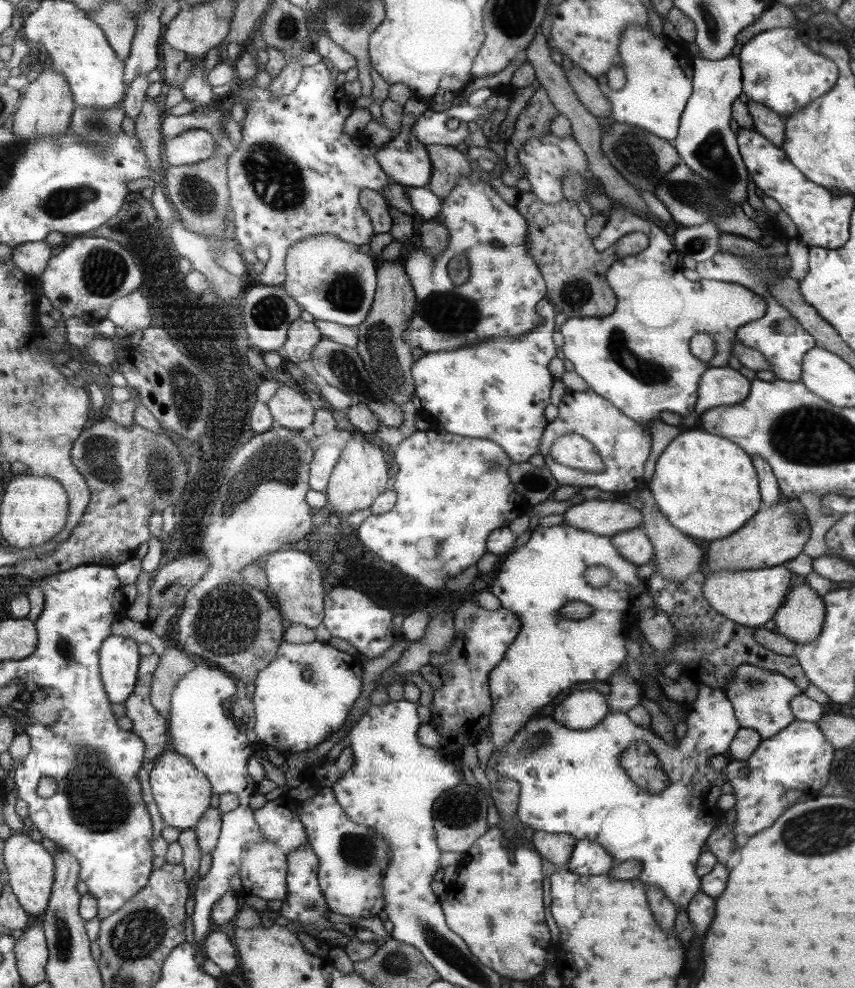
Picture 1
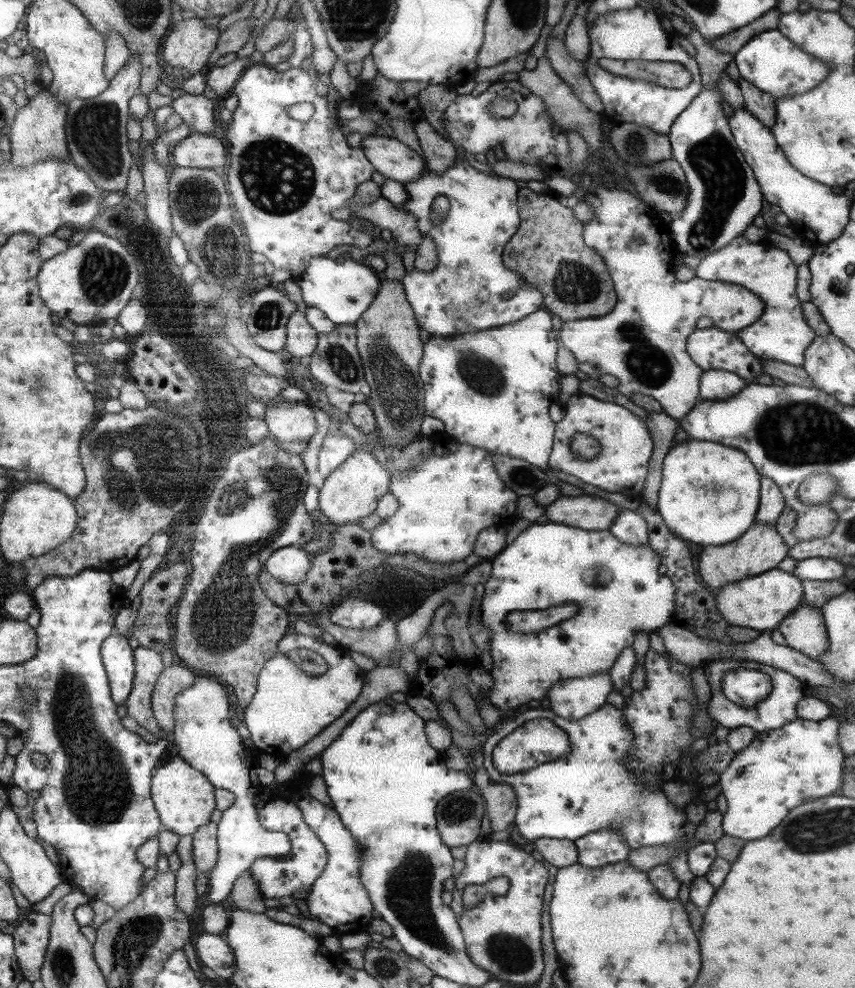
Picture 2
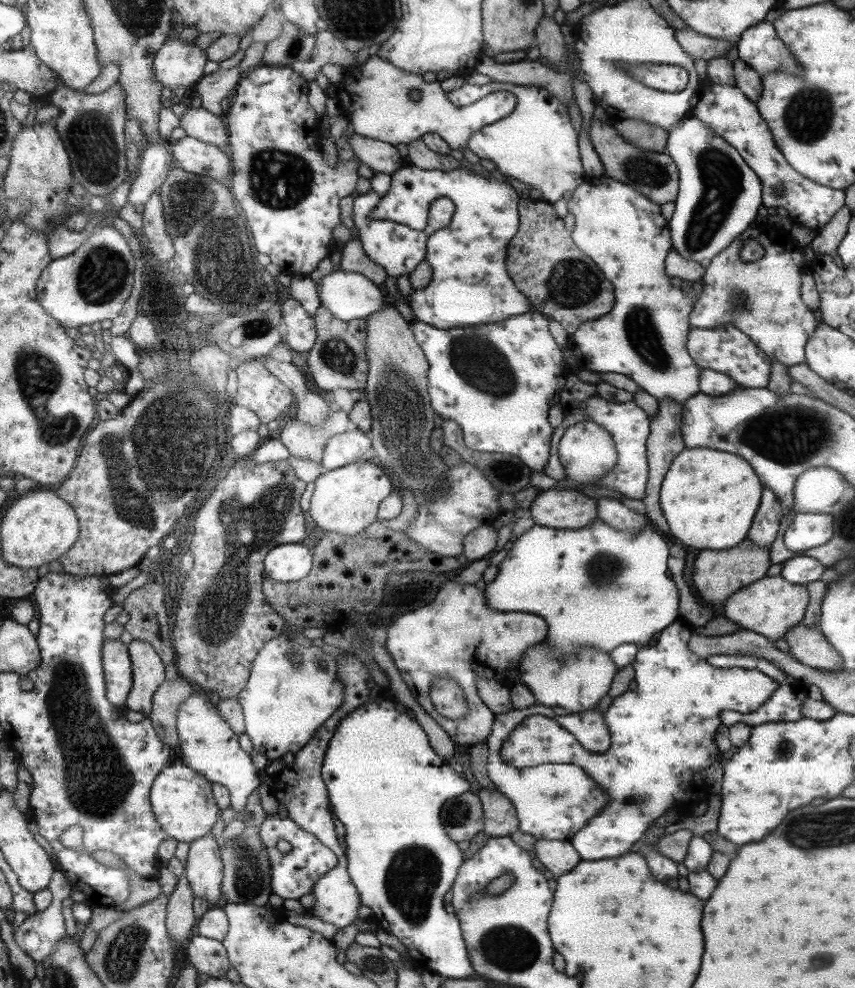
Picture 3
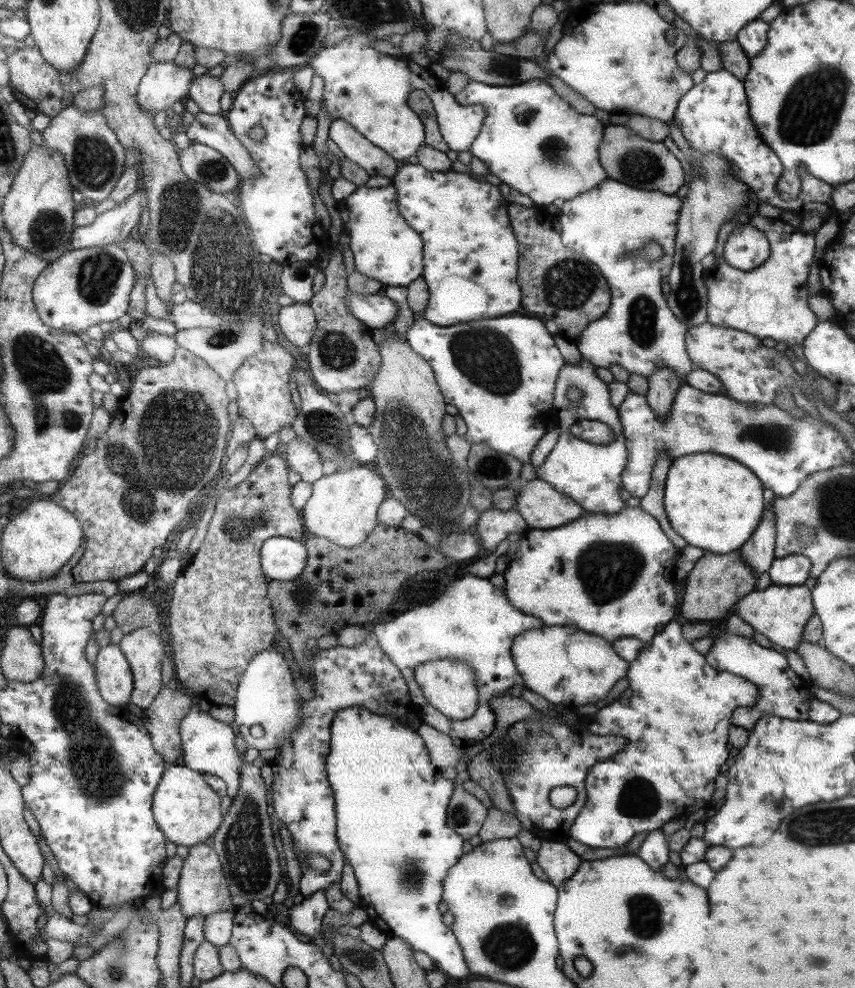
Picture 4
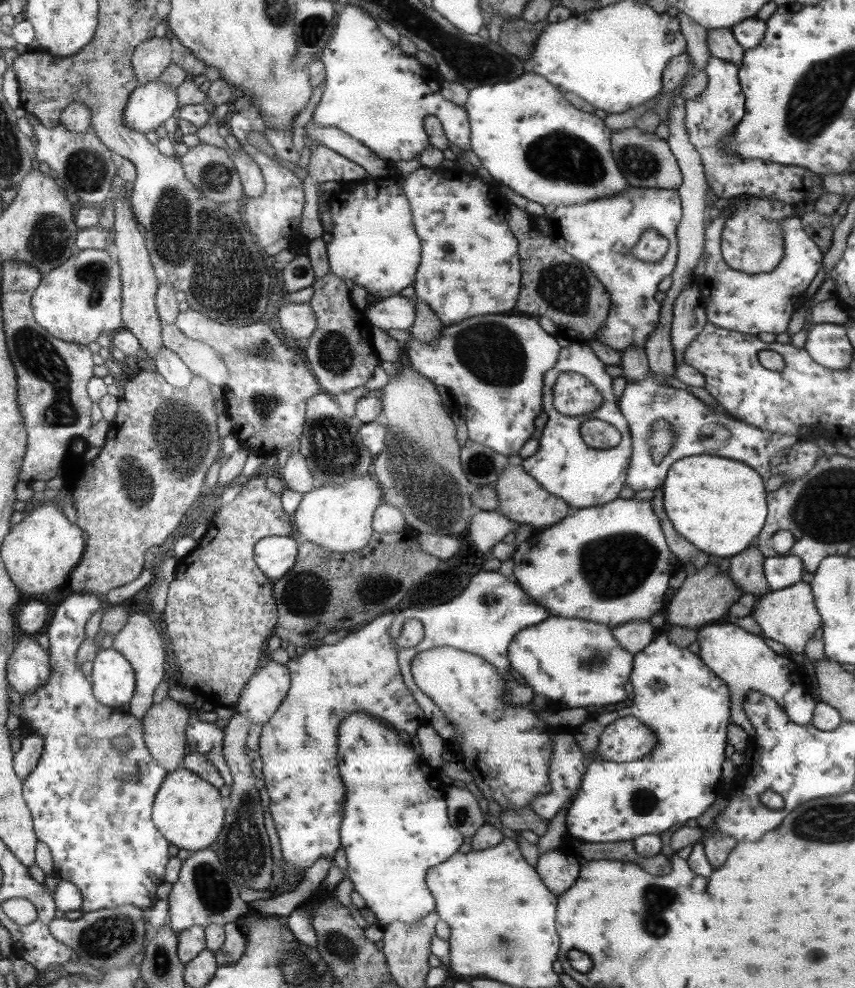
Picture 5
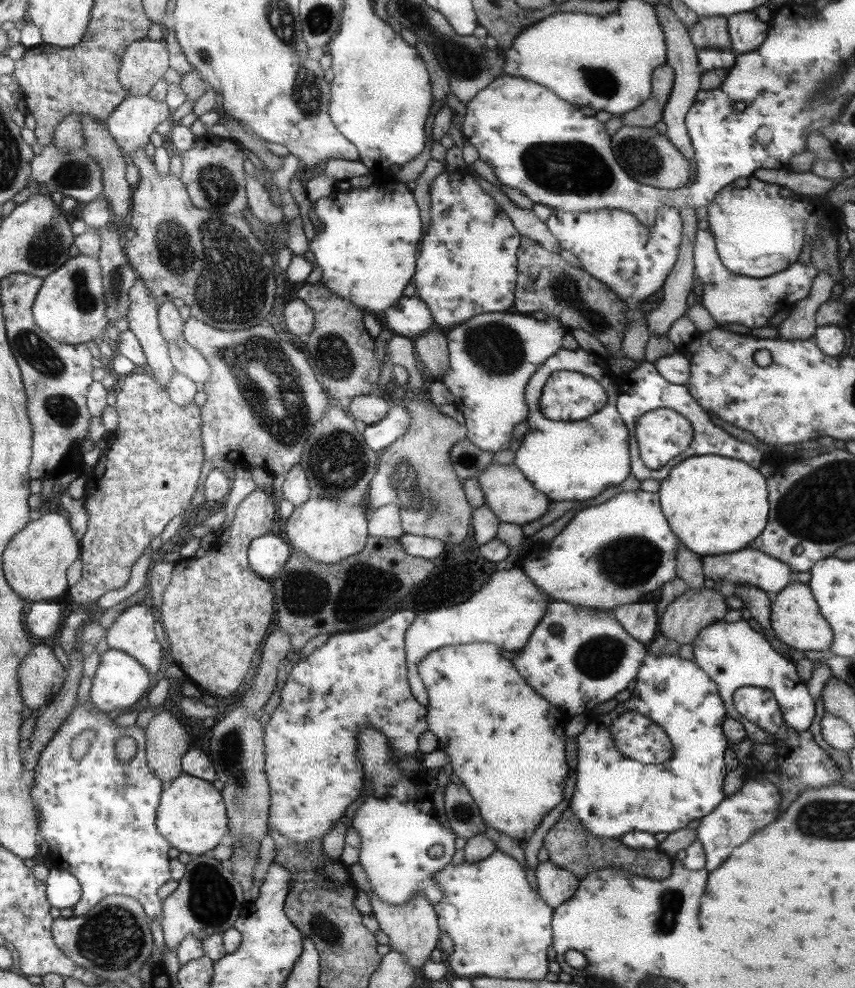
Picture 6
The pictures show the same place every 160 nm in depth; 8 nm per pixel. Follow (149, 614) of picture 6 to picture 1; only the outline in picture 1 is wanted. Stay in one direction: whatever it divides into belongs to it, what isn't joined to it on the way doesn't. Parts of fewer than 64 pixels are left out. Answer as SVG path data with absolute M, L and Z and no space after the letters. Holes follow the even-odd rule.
M154 653L141 658L136 690L124 704L126 716L133 722L131 732L137 733L146 742L148 751L145 753L145 760L148 766L158 760L171 739L168 720L161 716L151 701L151 684L159 662L161 658Z

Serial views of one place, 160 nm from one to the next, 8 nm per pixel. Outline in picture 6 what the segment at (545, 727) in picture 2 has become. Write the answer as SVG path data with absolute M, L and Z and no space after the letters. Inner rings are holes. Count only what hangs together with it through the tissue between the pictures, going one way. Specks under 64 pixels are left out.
M645 654L645 659L641 662L640 670L638 670L637 678L635 678L635 686L632 689L630 697L623 701L623 704L617 704L615 710L611 710L611 714L608 716L599 716L595 718L593 722L587 722L584 729L576 736L577 739L577 767L576 767L576 783L574 784L574 789L572 792L572 797L570 798L569 809L578 818L578 821L586 828L588 833L593 836L608 838L608 839L619 839L622 834L630 833L631 831L641 831L648 832L649 834L657 834L657 832L667 832L675 833L676 830L684 829L688 822L691 820L697 820L701 817L705 817L709 812L713 812L716 806L723 801L725 794L723 794L723 778L725 778L725 762L723 762L723 752L725 752L725 746L727 746L727 740L721 732L721 722L727 717L727 708L724 703L721 702L720 694L717 691L717 684L712 682L712 679L704 673L697 664L692 661L681 660L681 658L676 655L663 655L655 657L654 655ZM626 711L636 712L643 716L649 716L649 720L653 724L657 724L671 740L673 747L673 752L671 753L671 758L665 764L643 764L637 763L634 760L623 759L612 755L609 743L608 730L610 728L610 723L616 719L617 716L625 713Z

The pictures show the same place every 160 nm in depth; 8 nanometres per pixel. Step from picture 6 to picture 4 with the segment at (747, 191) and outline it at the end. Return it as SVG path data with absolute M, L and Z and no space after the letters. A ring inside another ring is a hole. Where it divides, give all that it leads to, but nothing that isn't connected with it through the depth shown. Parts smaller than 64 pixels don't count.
M740 224L731 229L724 244L724 261L737 270L749 271L770 257L770 244L765 234L751 225Z

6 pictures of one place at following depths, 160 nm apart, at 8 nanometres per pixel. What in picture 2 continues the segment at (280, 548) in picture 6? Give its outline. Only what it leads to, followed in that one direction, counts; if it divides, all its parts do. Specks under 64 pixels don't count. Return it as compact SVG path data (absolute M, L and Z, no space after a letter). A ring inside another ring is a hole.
M289 546L289 548L281 548L270 554L264 562L263 570L276 581L292 585L303 582L311 566L303 550Z

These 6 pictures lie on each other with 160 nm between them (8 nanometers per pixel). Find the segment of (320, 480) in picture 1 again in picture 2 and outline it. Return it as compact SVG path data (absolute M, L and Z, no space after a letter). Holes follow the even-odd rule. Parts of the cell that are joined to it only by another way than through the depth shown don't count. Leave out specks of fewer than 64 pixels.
M324 436L321 448L318 453L318 472L326 477L333 472L340 464L343 464L353 451L357 449L357 444L347 437Z

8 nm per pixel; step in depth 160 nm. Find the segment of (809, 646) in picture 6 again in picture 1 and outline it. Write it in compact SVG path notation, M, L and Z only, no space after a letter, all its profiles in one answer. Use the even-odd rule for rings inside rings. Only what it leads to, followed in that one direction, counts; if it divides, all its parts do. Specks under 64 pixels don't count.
M783 565L757 570L707 571L702 594L709 601L709 606L717 611L717 614L723 614L724 618L733 623L755 629L772 621L777 610L784 604L788 590L792 586L791 574Z

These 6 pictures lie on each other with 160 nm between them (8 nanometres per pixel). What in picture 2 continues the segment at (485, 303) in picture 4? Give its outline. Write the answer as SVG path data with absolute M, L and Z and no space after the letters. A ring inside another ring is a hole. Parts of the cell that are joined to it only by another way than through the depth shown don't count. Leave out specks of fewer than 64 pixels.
M461 161L443 174L425 172L415 182L403 184L409 200L395 206L409 213L420 234L428 236L436 246L436 268L429 273L413 269L401 281L417 326L431 336L449 337L453 332L477 332L513 324L543 305L540 292L521 281L514 270L505 268L501 260L504 246L519 224L515 181L483 173ZM437 195L447 198L449 213L443 223L433 226L429 223L429 210Z

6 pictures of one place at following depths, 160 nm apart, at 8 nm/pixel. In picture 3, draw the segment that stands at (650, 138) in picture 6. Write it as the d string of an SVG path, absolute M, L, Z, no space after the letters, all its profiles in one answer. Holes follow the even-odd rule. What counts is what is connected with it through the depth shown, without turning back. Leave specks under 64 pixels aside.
M593 120L588 135L593 151L602 162L604 175L632 187L633 190L649 198L649 202L653 202L653 204L663 205L676 201L676 194L679 192L679 171L669 155L664 152L661 154L645 152L631 146L631 143L625 142L625 139L621 138L621 134L607 121Z

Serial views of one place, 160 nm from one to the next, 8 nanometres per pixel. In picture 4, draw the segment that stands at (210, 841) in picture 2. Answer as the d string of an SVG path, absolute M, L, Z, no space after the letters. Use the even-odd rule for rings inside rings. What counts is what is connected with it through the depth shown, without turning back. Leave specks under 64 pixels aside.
M204 843L190 848L189 856L184 859L184 867L180 876L180 883L177 888L178 901L183 909L183 914L189 919L200 914L205 917L214 912L225 912L233 909L228 881L223 874L223 867L220 865L219 855L211 847Z

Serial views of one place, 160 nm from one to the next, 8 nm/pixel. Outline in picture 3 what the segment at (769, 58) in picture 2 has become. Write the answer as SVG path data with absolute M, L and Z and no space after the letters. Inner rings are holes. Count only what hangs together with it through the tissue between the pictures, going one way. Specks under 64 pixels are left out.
M767 21L744 30L736 42L738 58L760 77L773 71L802 75L787 47L777 38L776 29Z

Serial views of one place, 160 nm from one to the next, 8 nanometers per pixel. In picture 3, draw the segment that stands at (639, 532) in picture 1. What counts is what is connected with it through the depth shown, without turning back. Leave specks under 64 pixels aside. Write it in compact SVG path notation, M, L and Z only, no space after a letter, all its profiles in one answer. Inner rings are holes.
M612 498L596 500L596 518L620 531L633 532L649 523L644 515L625 507L622 500Z

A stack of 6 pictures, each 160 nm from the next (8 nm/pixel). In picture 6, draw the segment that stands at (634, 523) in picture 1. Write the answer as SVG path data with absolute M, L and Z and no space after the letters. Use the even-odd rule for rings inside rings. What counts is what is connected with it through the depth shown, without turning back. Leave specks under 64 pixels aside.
M491 462L476 479L483 493L484 504L497 517L499 523L511 523L521 527L542 516L551 501L546 494L538 491L513 463L498 465Z

